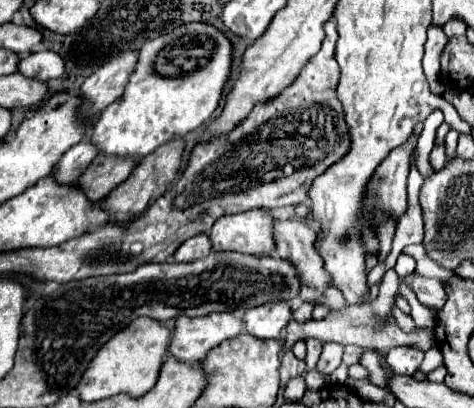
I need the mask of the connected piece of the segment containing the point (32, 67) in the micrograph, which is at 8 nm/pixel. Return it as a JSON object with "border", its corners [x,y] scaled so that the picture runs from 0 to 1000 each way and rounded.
{"border":[[[80,123],[38,152],[38,176],[46,186],[97,201],[135,176],[135,147],[105,123]]]}

